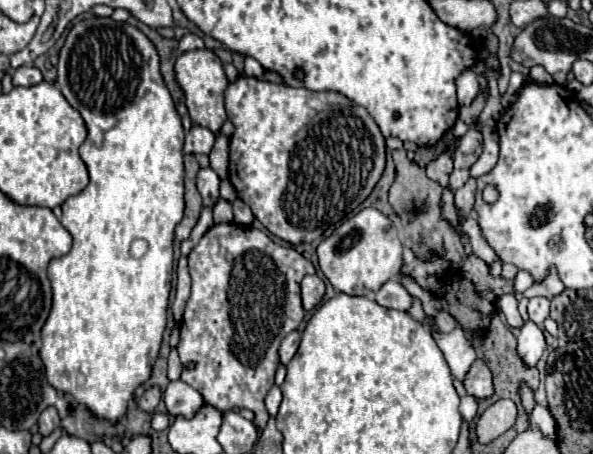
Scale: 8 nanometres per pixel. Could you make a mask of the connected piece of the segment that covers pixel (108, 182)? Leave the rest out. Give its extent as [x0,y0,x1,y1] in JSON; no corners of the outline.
[40,18,184,424]

